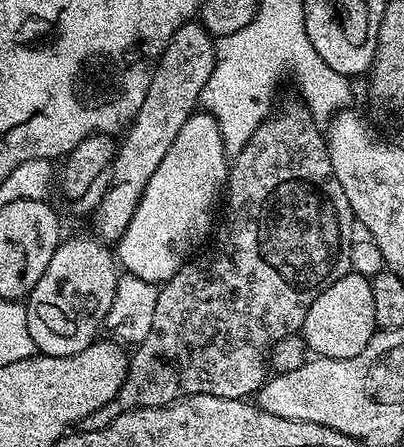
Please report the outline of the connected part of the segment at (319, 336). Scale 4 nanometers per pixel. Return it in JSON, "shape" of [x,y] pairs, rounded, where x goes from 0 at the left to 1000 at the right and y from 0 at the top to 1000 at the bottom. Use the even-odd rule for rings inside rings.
{"shape":[[[879,609],[802,647],[767,685],[743,747],[760,781],[785,799],[866,803],[896,787],[933,738],[918,629]]]}

